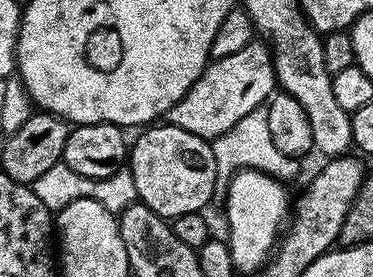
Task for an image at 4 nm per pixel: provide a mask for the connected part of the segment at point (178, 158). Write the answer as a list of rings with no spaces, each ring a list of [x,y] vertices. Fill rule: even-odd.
[[[159,124],[144,128],[129,149],[129,168],[133,183],[137,183],[139,201],[164,219],[206,210],[217,186],[210,144],[176,125]]]

